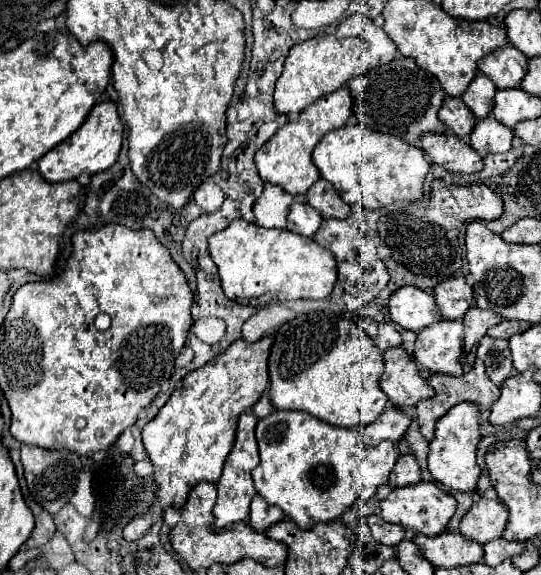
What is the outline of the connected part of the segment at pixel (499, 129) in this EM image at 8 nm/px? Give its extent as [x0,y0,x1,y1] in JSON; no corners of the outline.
[469,118,513,156]

